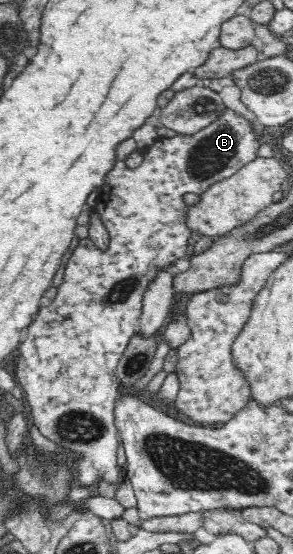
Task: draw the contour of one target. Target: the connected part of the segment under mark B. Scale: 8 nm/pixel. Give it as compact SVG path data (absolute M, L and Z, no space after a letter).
M226 106L223 109L223 112L220 113L220 115L211 124L208 124L205 128L199 129L195 134L178 134L175 137L164 136L162 138L158 138L153 145L143 149L142 163L140 163L140 166L136 167L136 169L128 170L123 167L123 164L118 160L116 166L112 169L112 172L107 174L105 185L98 189L99 196L93 208L93 210L100 215L103 225L108 231L109 240L107 248L105 250L101 250L89 237L80 240L66 266L63 283L57 288L58 294L56 295L56 298L50 305L42 306L37 313L36 319L33 319L33 322L27 327L27 337L23 342L20 342L20 345L18 346L20 356L16 363L16 382L25 391L24 398L27 401L28 407L31 407L30 423L34 423L40 434L48 439L48 441L52 441L52 443L56 443L57 445L55 453L52 453L51 455L44 454L46 462L51 462L52 464L66 463L67 467L71 470L72 487L96 488L100 481L104 481L104 483L108 483L108 485L114 485L114 489L116 489L116 491L120 488L123 478L123 470L116 462L116 455L118 455L118 447L120 447L120 444L113 414L116 398L118 398L120 388L122 388L119 379L115 376L117 363L119 362L121 355L124 353L130 338L138 330L144 293L146 292L146 289L148 289L148 285L152 283L151 281L156 275L156 271L165 268L168 264L171 264L177 259L186 257L186 243L188 243L188 237L190 237L192 232L188 230L188 226L186 226L186 222L184 222L184 210L186 203L182 201L182 195L184 195L184 193L200 195L200 193L204 193L204 191L206 191L212 183L220 181L220 179L226 179L226 177L232 177L232 175L237 173L242 167L244 167L244 165L258 159L259 147L262 147L264 143L267 143L267 139L264 138L264 134L260 132L260 130L256 130L253 125L253 122L244 117L244 115L241 115L234 109Z

